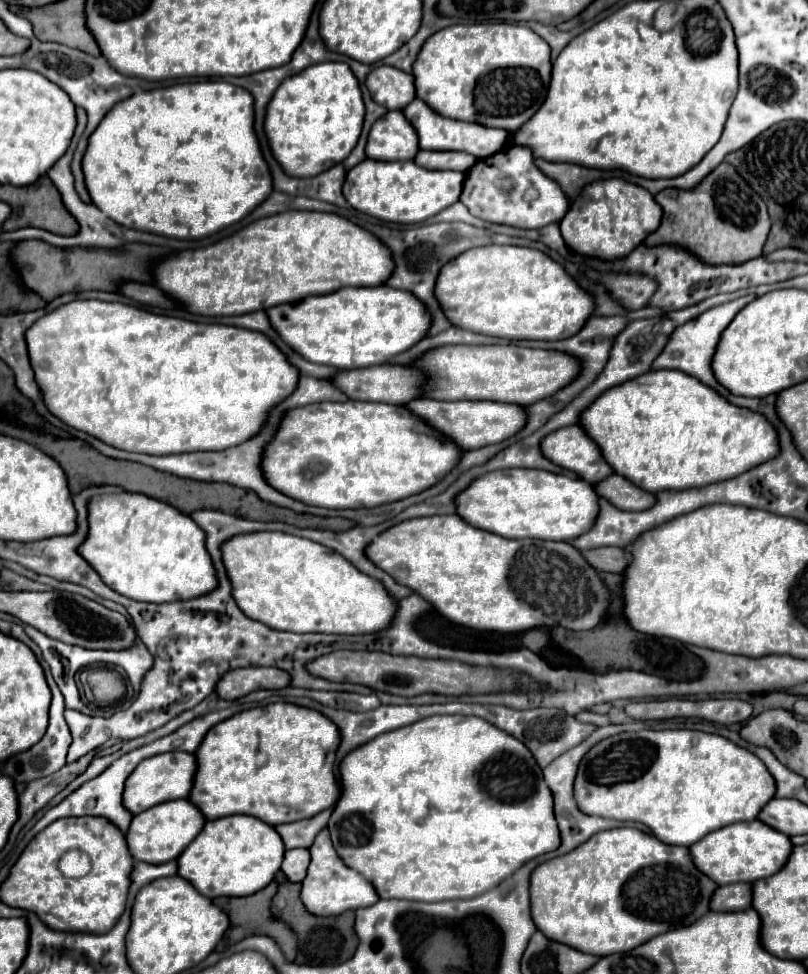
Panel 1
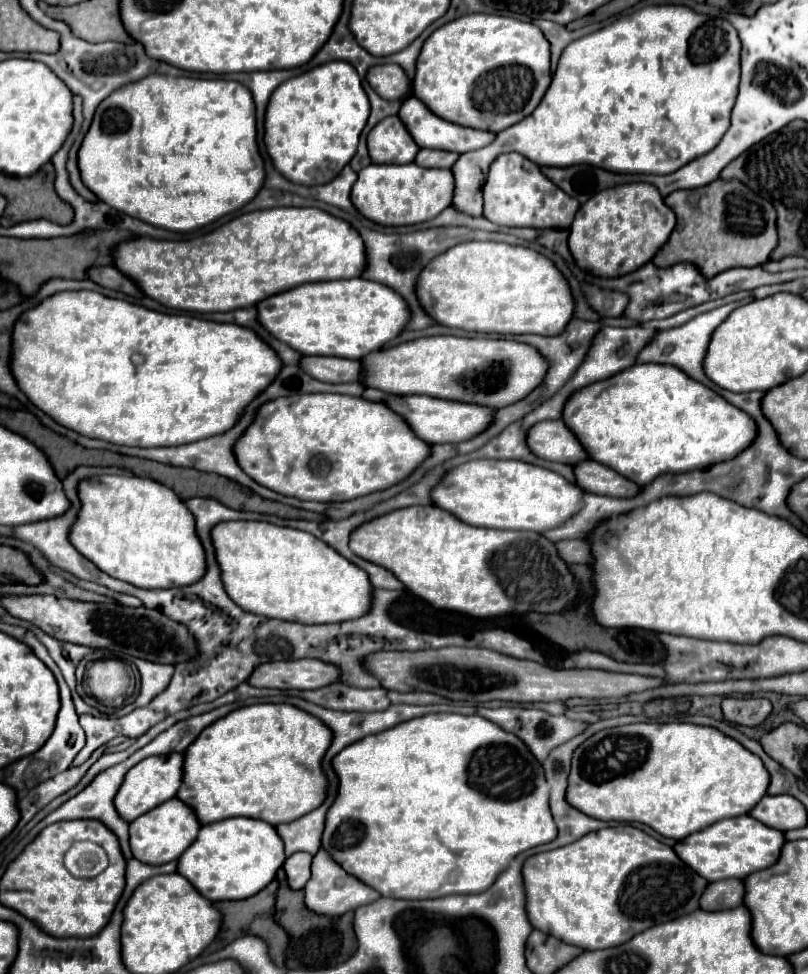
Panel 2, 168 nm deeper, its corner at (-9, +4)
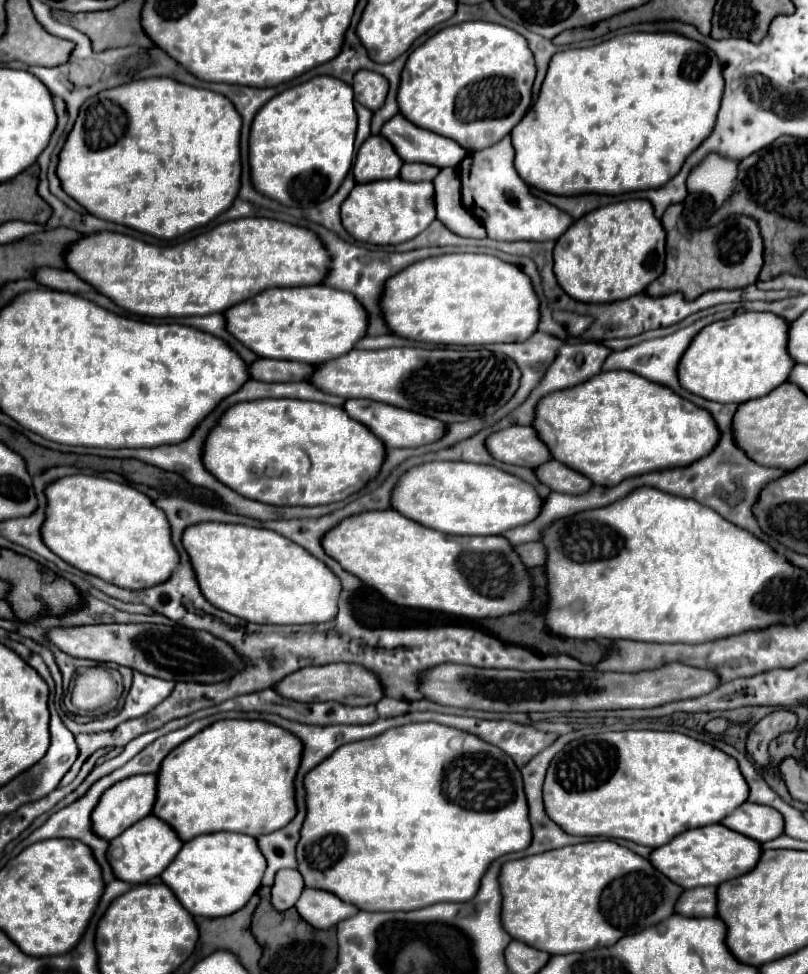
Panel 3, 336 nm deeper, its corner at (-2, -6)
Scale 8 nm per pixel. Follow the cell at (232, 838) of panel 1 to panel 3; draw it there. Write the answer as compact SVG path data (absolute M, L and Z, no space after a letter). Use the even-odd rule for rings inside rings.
M216 832L184 842L182 850L160 874L160 878L192 916L222 918L234 914L248 902L248 898L260 888L262 874L264 858L260 856L252 836Z

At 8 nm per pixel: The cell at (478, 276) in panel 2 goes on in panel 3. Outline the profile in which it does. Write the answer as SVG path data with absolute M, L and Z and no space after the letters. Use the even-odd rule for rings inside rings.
M442 254L418 260L384 282L378 304L392 334L416 342L446 346L482 346L494 342L516 342L524 338L528 340L528 336L536 332L540 320L540 302L532 290L530 278L518 266L488 254Z

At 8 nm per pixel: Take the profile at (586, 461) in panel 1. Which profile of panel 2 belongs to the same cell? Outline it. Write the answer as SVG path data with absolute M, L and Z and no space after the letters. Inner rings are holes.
M551 420L551 422L541 422L539 426L533 426L527 432L527 444L531 446L535 456L551 462L575 466L577 462L583 462L589 458L579 438L571 434L571 430L563 420Z

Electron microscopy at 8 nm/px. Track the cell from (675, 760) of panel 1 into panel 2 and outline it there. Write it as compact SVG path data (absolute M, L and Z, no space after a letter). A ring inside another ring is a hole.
M669 722L673 726L629 724L601 730L583 742L571 762L567 802L583 814L599 820L643 822L665 838L683 840L707 826L735 816L745 816L767 794L769 772L759 756L717 728Z

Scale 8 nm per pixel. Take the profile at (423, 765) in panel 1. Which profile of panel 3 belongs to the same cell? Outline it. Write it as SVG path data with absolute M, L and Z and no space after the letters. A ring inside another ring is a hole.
M412 722L408 726L398 726L388 732L382 732L380 736L340 746L328 760L324 760L324 764L318 764L316 768L312 768L312 772L304 776L304 790L308 810L296 846L298 872L304 876L304 886L332 892L340 900L354 904L358 910L411 911L436 902L468 902L472 900L472 896L476 896L480 876L484 876L492 860L510 852L520 852L528 846L528 840L532 840L532 828L528 828L528 804L524 800L522 776L512 758L504 754L500 748L480 740L474 734L450 726L440 726L434 722Z

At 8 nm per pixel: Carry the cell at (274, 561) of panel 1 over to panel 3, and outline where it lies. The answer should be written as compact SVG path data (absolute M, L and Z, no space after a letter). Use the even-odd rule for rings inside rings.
M200 522L186 528L182 544L190 556L202 596L228 614L256 624L320 624L332 620L338 612L340 580L324 562L274 530L244 524Z

